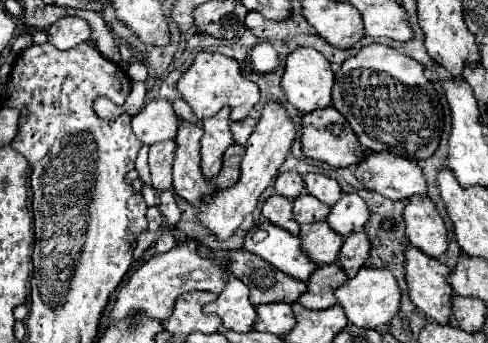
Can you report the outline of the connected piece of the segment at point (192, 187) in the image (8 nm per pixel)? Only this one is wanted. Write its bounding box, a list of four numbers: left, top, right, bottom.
[174,122,212,206]

